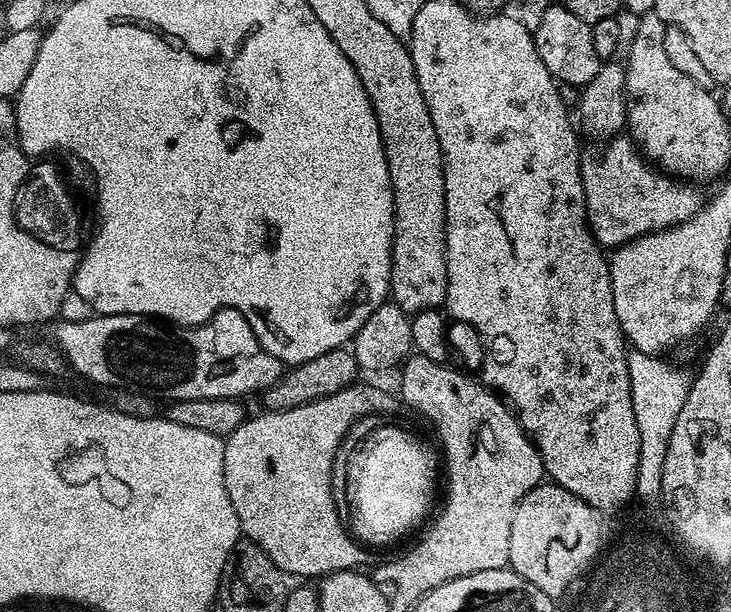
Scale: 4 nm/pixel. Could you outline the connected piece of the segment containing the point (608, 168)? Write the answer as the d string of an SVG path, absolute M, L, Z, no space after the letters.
M617 134L597 152L585 151L580 157L584 187L584 209L596 243L608 250L640 236L684 223L702 207L695 183L673 179L645 160L627 135Z

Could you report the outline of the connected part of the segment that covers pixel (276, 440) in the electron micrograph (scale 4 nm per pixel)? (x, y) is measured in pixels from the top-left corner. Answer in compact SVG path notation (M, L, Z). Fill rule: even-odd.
M357 382L351 384L349 388L338 390L338 394L330 394L326 398L318 398L314 402L306 402L297 408L282 410L281 412L261 411L261 416L249 415L245 420L233 430L224 440L224 481L226 482L226 494L230 494L230 502L234 502L234 514L238 514L240 531L253 544L257 544L261 550L289 577L292 576L316 576L323 578L331 576L333 572L346 572L349 570L360 570L368 560L369 549L363 543L357 542L352 533L346 527L342 519L342 512L336 509L336 500L332 497L332 467L336 464L336 451L340 448L340 443L344 440L344 435L352 428L352 423L359 416L368 416L371 412L380 412L383 408L392 408L398 404L397 397L387 388L382 388L378 384L371 382Z

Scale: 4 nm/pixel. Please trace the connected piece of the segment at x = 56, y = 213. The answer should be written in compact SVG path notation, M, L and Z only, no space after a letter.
M51 159L38 160L38 166L26 168L26 176L22 178L10 206L10 217L18 220L22 224L22 232L44 244L44 248L78 256L90 236L88 220L86 214L74 214L74 208L82 207L81 201L76 196L72 197L71 190L64 185L59 170L52 163Z

